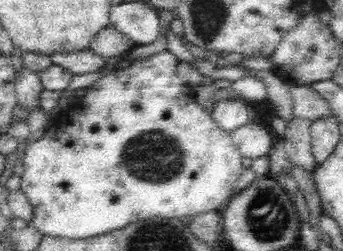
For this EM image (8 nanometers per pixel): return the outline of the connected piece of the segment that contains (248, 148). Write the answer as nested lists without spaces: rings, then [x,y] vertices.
[[[250,121],[230,134],[240,155],[255,160],[267,156],[272,149],[274,135],[270,131],[271,128],[262,125],[259,121]]]

